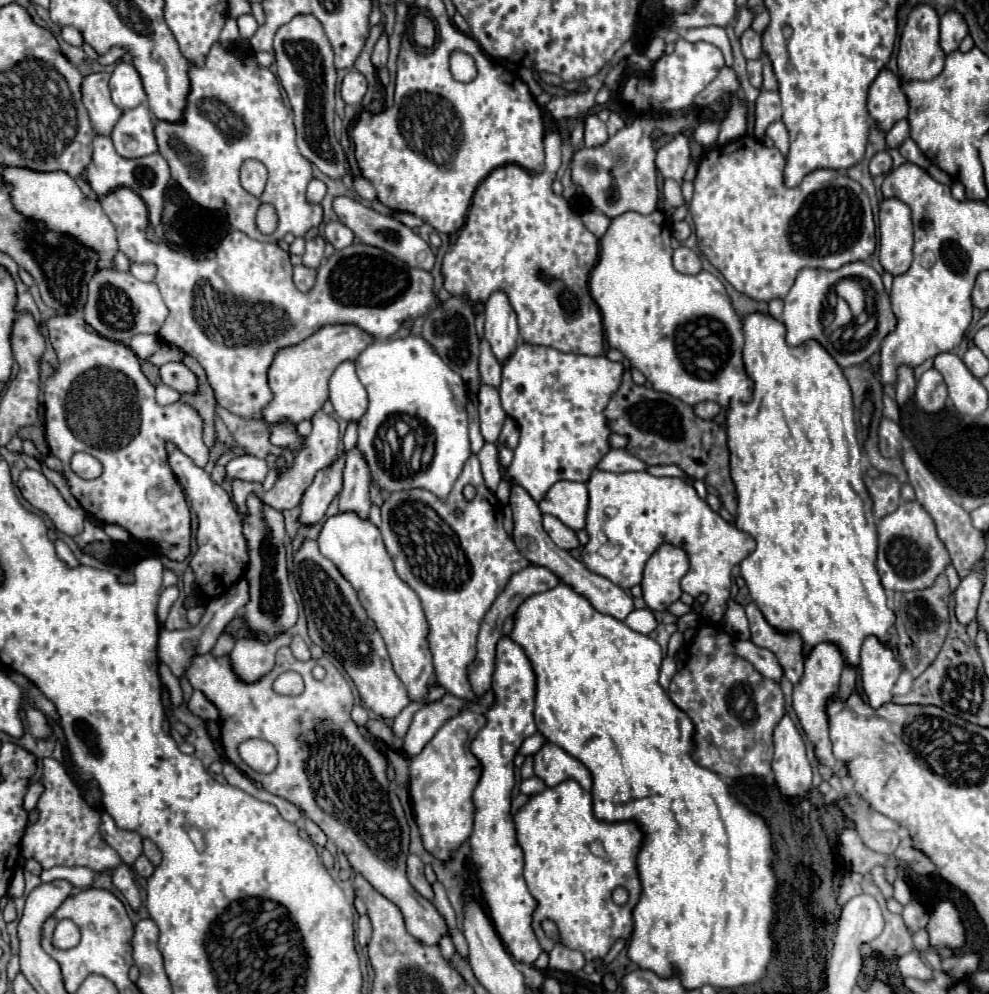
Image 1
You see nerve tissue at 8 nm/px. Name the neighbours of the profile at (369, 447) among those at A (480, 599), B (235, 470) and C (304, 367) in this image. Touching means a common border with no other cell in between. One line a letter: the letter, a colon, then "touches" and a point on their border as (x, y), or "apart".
A: touches (431, 491)
B: apart
C: touches (363, 349)

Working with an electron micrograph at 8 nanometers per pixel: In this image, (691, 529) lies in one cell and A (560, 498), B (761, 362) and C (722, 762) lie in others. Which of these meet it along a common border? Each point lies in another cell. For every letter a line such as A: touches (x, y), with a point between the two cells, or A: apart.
A: touches (587, 503)
B: touches (747, 534)
C: touches (708, 622)

